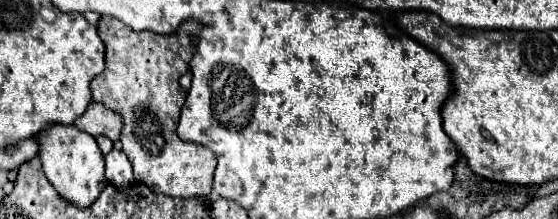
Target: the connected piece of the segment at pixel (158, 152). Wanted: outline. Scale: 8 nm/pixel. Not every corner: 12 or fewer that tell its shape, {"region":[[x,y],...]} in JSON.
{"region":[[101,17],[93,101],[123,119],[135,179],[213,191],[215,155],[177,117],[203,27],[133,31]]}

